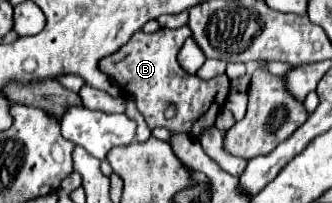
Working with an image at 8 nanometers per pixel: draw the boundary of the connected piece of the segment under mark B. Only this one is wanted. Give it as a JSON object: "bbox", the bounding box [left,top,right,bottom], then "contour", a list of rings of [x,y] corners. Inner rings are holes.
{"bbox":[99,25,223,135],"contour":[[[183,25],[175,31],[159,29],[151,35],[137,31],[119,51],[103,57],[99,61],[99,69],[105,75],[109,75],[111,79],[115,79],[123,87],[123,91],[135,95],[137,109],[145,117],[147,125],[151,125],[151,127],[165,125],[173,133],[183,131],[183,133],[199,135],[205,127],[215,123],[215,117],[223,105],[217,103],[217,99],[219,99],[217,97],[217,91],[219,91],[217,79],[203,81],[197,75],[187,75],[177,63],[177,53],[189,35],[191,35],[191,31],[187,25]],[[169,103],[177,105],[177,115],[173,119],[163,117],[163,111]]]}

